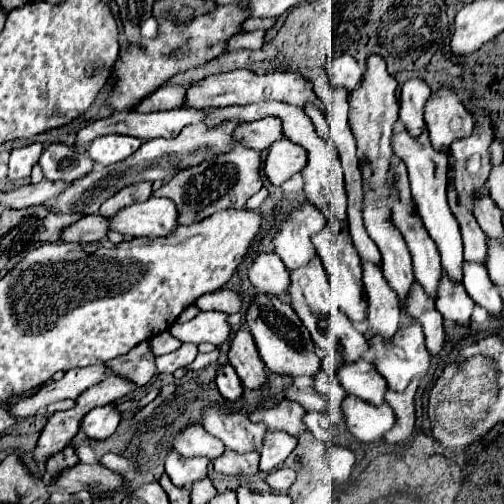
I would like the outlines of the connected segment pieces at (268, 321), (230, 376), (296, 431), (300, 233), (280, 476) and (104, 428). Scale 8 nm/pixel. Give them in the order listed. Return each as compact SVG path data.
M258 292L252 306L246 312L246 324L250 326L250 332L258 346L260 358L274 374L292 376L292 378L296 378L296 376L314 378L320 372L322 360L314 352L314 342L310 338L310 332L306 330L306 326L296 316L296 312L292 310L290 304L282 302L280 298L270 298L270 296Z
M230 364L222 366L222 368L216 372L216 386L218 386L220 394L222 394L226 400L230 400L230 402L236 402L236 400L242 398L242 392L244 392L242 382L238 380L236 370L234 370Z
M290 400L280 402L274 408L258 408L250 414L252 422L264 422L268 430L282 430L288 432L290 436L302 436L304 428L304 414L306 410Z
M304 204L300 210L292 212L288 220L280 226L274 236L276 254L282 258L288 270L304 268L316 258L316 248L312 236L326 228L326 216L318 212L312 204Z
M280 468L280 470L274 470L266 476L266 484L274 490L274 492L286 492L296 480L296 472L290 470L290 468Z
M102 406L94 408L90 414L86 414L80 422L80 430L90 440L106 440L110 438L120 422L120 412L114 410L114 406Z

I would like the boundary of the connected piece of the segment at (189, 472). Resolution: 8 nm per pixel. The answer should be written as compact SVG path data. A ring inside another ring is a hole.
M170 452L166 456L166 474L178 488L190 490L198 480L208 476L208 464L206 458L184 458L178 452Z

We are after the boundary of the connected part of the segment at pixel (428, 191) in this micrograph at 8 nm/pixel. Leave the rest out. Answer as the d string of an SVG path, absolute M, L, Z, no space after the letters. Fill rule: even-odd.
M408 132L394 134L394 156L404 160L408 166L410 176L410 188L414 192L414 202L418 204L418 214L422 216L422 222L430 234L430 238L436 242L440 256L442 256L442 268L446 270L446 276L454 284L462 284L462 266L464 266L464 252L462 252L462 234L458 228L458 220L452 214L446 198L446 172L448 172L448 158L446 154L440 154L432 148L428 132L424 132L418 140L410 138Z

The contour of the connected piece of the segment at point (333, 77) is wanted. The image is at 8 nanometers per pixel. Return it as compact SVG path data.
M342 54L334 58L326 70L332 88L344 86L350 92L350 88L356 88L358 80L362 80L362 66L350 54Z

